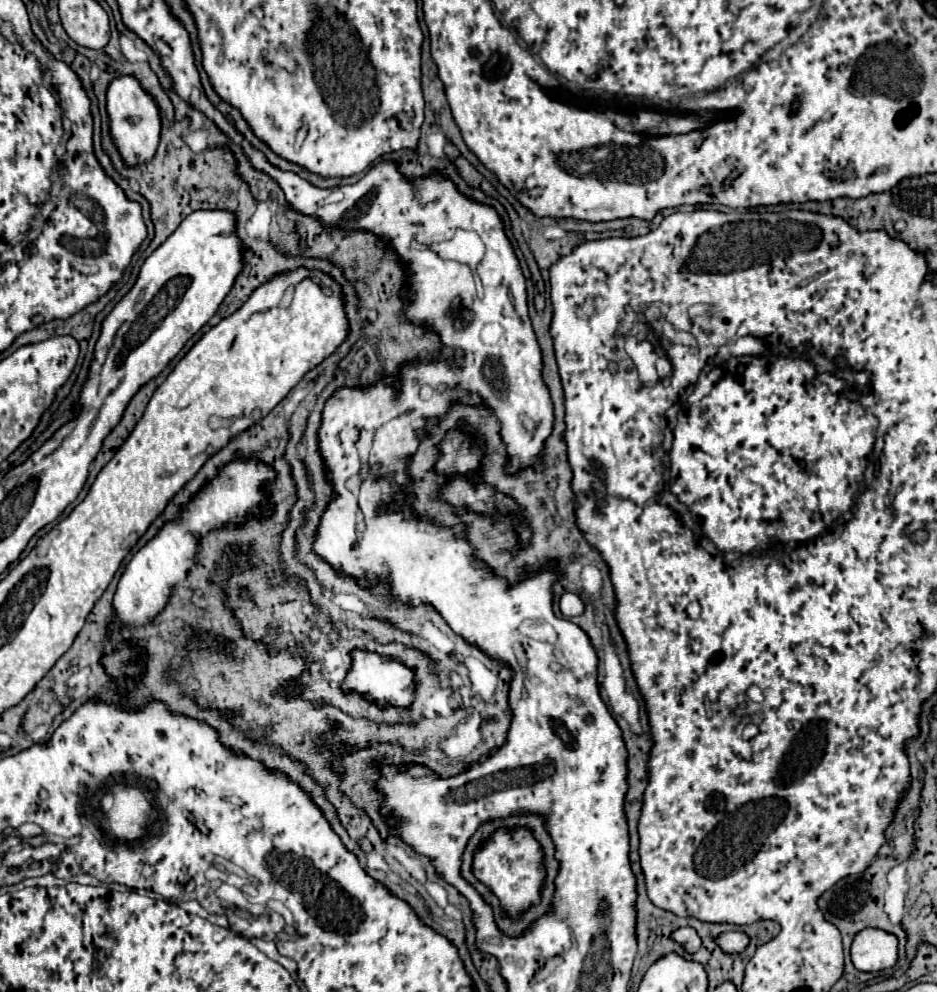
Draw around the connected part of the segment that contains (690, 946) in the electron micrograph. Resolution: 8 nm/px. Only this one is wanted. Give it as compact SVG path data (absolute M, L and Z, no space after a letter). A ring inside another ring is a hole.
M681 928L679 932L673 932L671 938L677 940L677 942L681 942L687 952L695 952L701 946L701 938L697 936L697 932L693 928Z

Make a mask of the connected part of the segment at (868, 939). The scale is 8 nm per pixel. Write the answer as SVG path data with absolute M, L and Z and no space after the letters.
M863 930L851 946L851 960L857 970L877 972L897 962L897 938L883 930Z

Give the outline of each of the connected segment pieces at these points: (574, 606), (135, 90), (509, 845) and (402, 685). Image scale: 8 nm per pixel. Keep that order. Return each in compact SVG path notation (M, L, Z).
M566 592L561 596L561 612L567 616L567 618L573 618L573 616L579 616L585 612L585 602L579 598L579 594Z
M119 76L107 90L107 112L111 120L111 136L129 166L149 162L161 136L161 116L155 98L145 92L135 76Z
M519 828L513 834L507 830L497 830L493 838L475 854L473 860L475 876L485 882L501 900L503 910L509 916L519 916L521 910L539 902L539 890L543 886L543 854L539 842L527 828Z
M351 650L351 668L347 670L345 680L341 682L345 692L357 692L361 694L367 702L377 704L379 708L387 708L387 706L395 706L395 708L409 708L415 700L415 672L413 668L407 668L405 664L389 658L389 656L381 656L377 652L369 652L369 650Z

